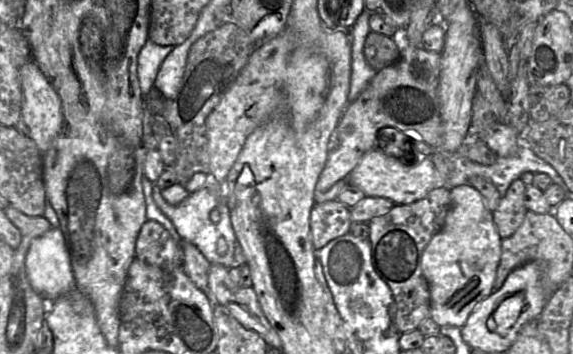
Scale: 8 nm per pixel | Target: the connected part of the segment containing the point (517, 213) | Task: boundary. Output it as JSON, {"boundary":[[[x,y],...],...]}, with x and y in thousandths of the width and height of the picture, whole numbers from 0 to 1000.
{"boundary":[[[908,506],[897,508],[859,599],[862,633],[876,675],[895,664],[913,627],[921,596],[914,579],[916,534],[918,523]]]}

